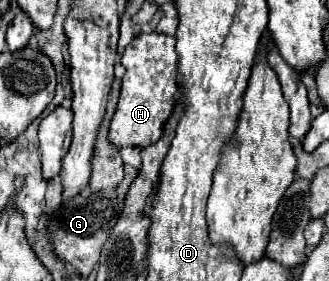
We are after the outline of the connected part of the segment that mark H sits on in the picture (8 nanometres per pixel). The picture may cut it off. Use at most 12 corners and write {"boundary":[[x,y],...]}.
{"boundary":[[176,38],[122,54],[110,144],[154,144],[178,94]]}

